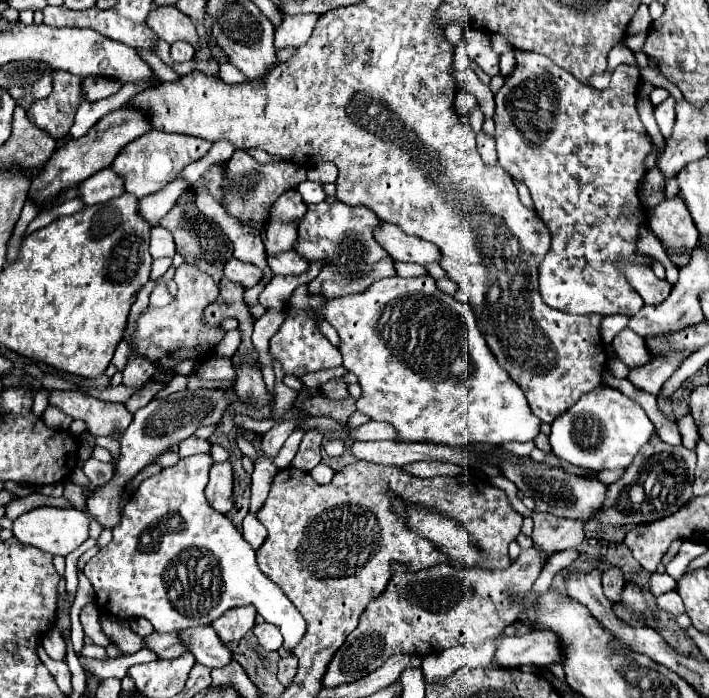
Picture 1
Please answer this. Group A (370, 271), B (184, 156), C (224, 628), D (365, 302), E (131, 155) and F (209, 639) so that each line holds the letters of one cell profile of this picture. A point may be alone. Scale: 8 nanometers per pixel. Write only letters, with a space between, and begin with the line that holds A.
A
B E
C
D
F

